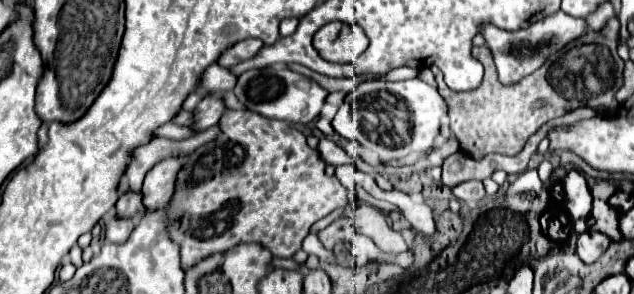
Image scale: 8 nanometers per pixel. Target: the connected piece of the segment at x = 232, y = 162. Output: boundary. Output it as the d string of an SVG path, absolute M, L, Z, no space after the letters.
M227 110L221 118L221 130L221 136L187 156L177 176L171 208L167 208L169 234L181 246L183 268L213 252L225 252L239 242L259 242L277 258L293 258L301 250L301 242L313 222L325 218L335 208L347 206L345 186L335 176L329 178L325 174L325 162L319 152L309 148L305 134L289 122L269 120L249 110Z

